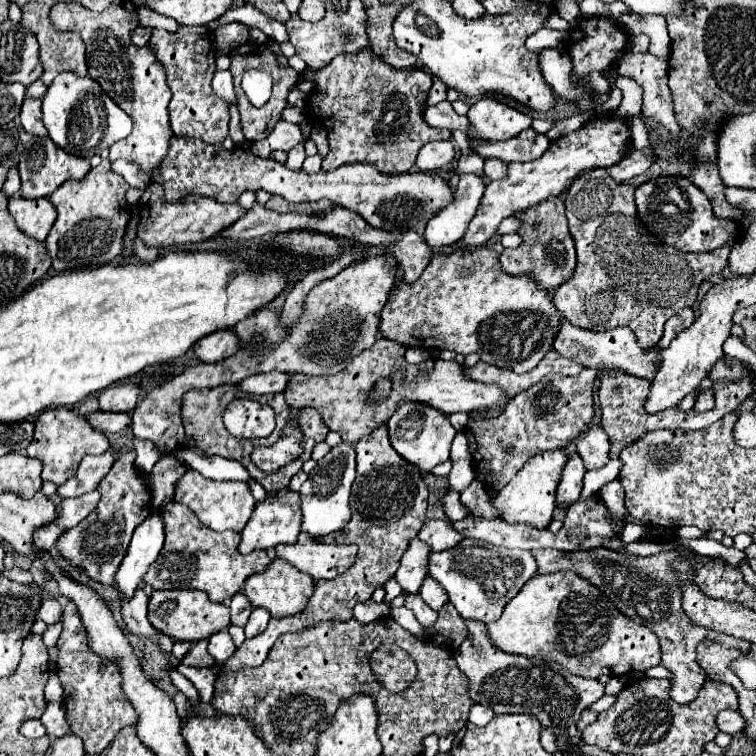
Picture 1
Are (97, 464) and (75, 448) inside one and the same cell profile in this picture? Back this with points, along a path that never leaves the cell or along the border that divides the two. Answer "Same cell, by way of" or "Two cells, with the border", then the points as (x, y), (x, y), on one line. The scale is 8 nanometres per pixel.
Two cells, with the border (57, 486), (63, 485), (70, 477), (76, 474), (82, 459), (86, 455), (103, 455), (109, 450)

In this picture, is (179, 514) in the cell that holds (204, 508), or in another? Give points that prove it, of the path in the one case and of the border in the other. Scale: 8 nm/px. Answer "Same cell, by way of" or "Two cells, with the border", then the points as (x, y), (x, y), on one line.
Two cells, with the border (174, 500), (187, 505), (194, 511), (196, 517), (206, 527), (212, 529), (212, 531), (224, 532), (230, 530), (241, 534)

